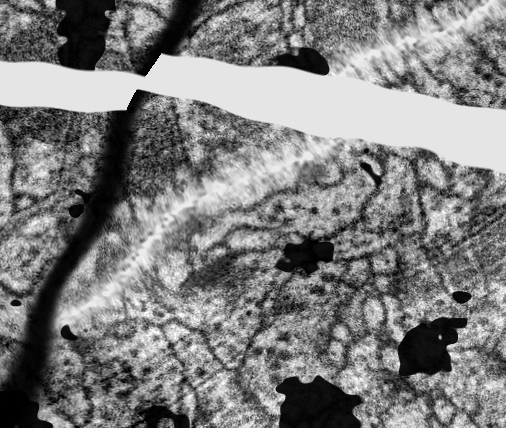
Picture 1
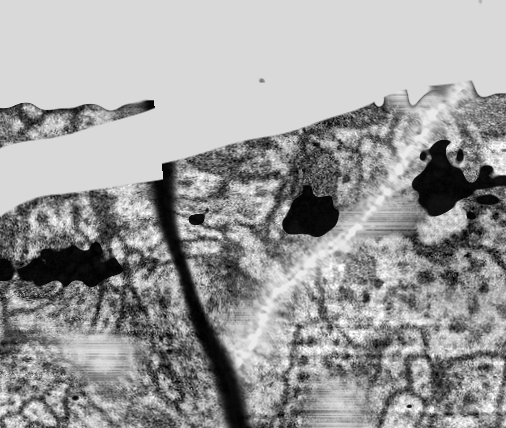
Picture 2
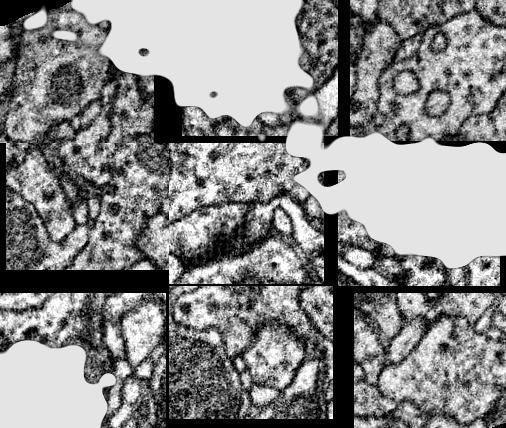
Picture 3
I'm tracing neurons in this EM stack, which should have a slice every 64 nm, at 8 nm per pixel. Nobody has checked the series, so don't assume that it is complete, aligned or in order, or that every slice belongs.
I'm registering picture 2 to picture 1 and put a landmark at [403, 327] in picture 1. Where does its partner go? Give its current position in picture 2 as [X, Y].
[100, 327]

